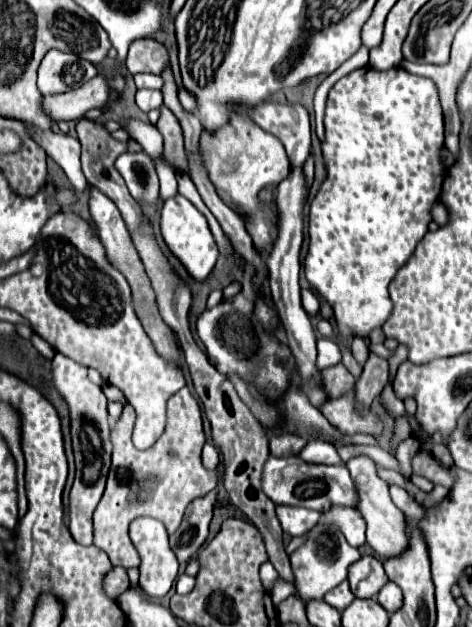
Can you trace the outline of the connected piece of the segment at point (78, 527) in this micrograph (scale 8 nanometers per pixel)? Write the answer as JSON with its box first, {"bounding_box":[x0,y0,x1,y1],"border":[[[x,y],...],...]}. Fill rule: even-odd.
{"bounding_box":[52,353,112,545],"border":[[[56,353],[52,359],[52,383],[56,391],[62,395],[62,399],[68,403],[72,449],[76,459],[76,479],[70,491],[70,533],[76,543],[92,545],[94,541],[92,513],[104,493],[104,483],[106,483],[106,475],[110,469],[110,455],[112,455],[108,409],[106,409],[108,401],[102,389],[86,377],[86,367],[68,359],[62,353]]]}

